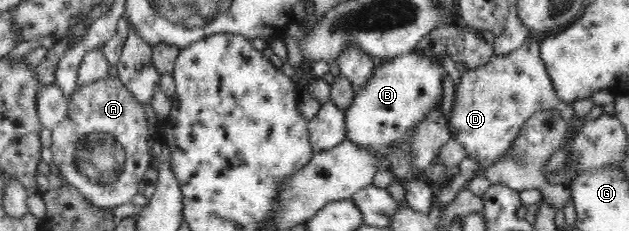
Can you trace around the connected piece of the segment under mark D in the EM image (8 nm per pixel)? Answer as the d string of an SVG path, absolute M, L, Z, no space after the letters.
M530 36L525 44L505 57L493 53L483 67L465 69L458 84L447 128L451 132L450 139L463 144L467 156L475 158L481 169L506 154L523 123L537 111L556 109L567 124L575 123L576 119L582 120L576 117L571 103L557 97L540 58L540 39L535 36Z

